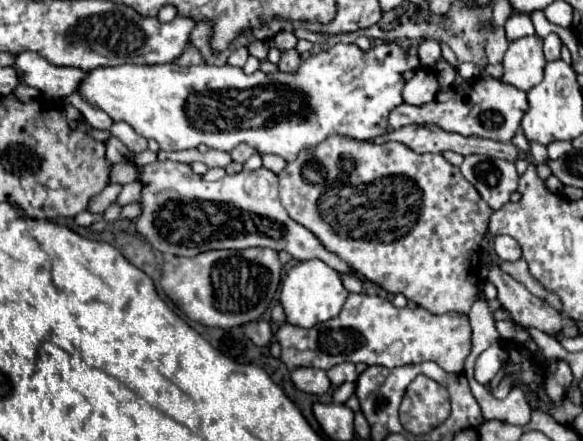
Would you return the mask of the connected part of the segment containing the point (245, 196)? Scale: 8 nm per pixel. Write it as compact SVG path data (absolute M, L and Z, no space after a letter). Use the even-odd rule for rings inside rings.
M157 160L147 166L137 166L137 182L141 188L141 214L135 222L139 234L159 252L171 256L197 256L217 248L251 248L267 246L273 250L285 250L295 260L319 258L339 274L349 274L365 280L337 254L331 254L315 234L305 226L291 220L277 196L277 174L261 166L259 170L237 174L225 174L221 180L207 182L195 174L187 164Z

